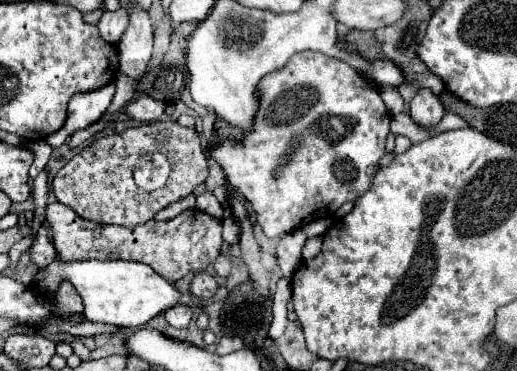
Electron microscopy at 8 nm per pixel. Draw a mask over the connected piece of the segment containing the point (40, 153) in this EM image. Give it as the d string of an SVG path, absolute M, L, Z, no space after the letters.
M39 140L39 142L29 142L25 148L27 148L29 152L33 152L33 156L35 156L35 160L33 160L33 164L31 164L31 170L29 170L29 176L35 178L35 176L45 168L45 164L47 164L47 160L49 160L53 148L51 148L49 144L45 144L43 140Z

